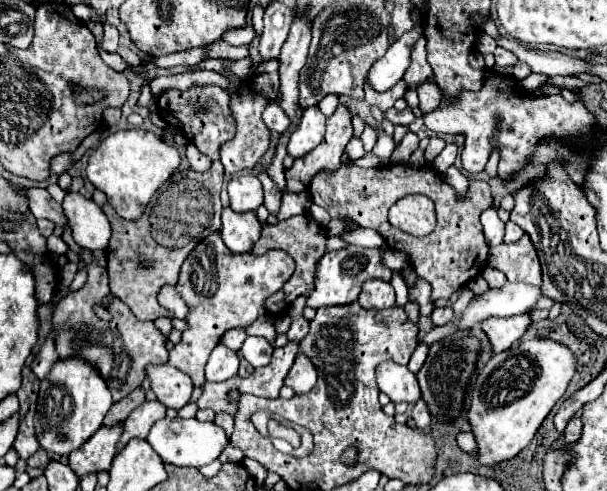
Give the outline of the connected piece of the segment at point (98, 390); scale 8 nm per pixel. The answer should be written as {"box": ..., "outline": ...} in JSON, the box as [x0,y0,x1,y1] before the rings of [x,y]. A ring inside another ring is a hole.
{"box":[36,356,112,456],"outline":[[[70,356],[56,360],[50,374],[40,380],[38,404],[36,404],[36,440],[52,456],[68,456],[72,450],[80,448],[100,426],[108,408],[112,406],[110,390],[100,376],[98,368],[88,360]]]}

